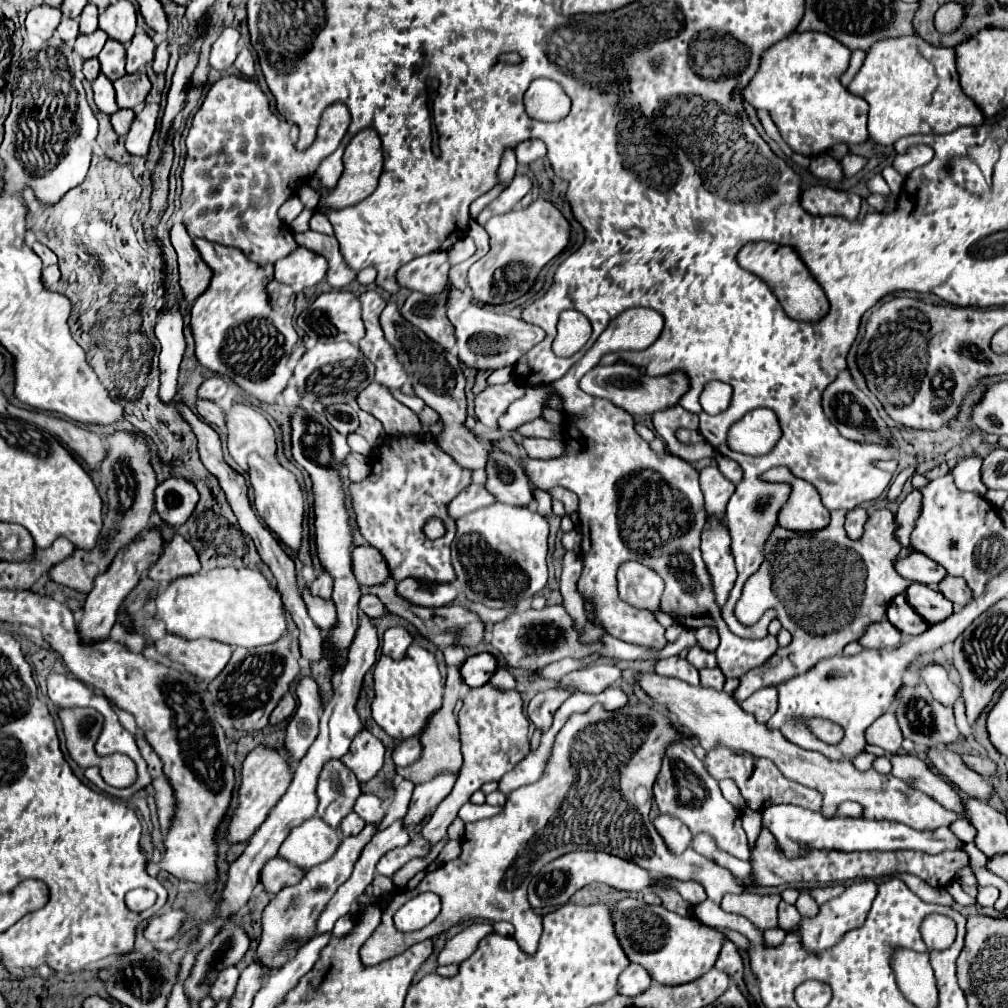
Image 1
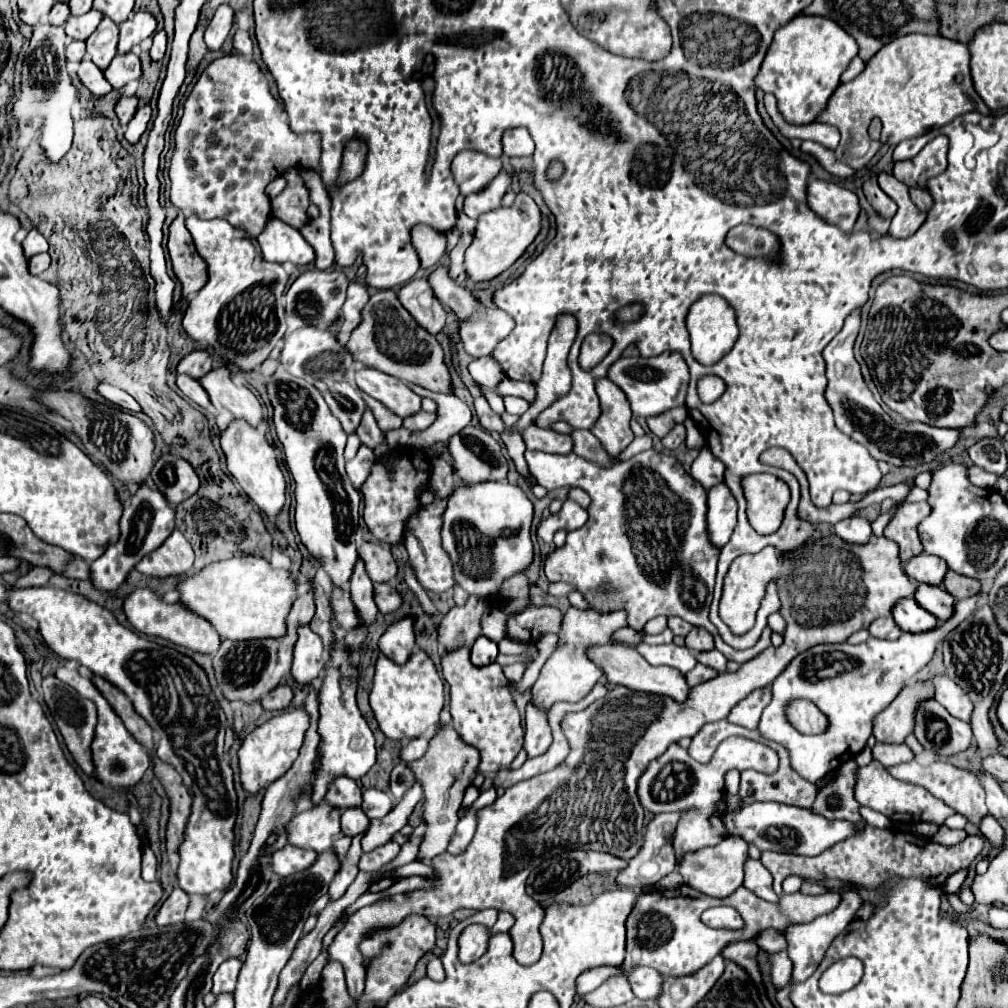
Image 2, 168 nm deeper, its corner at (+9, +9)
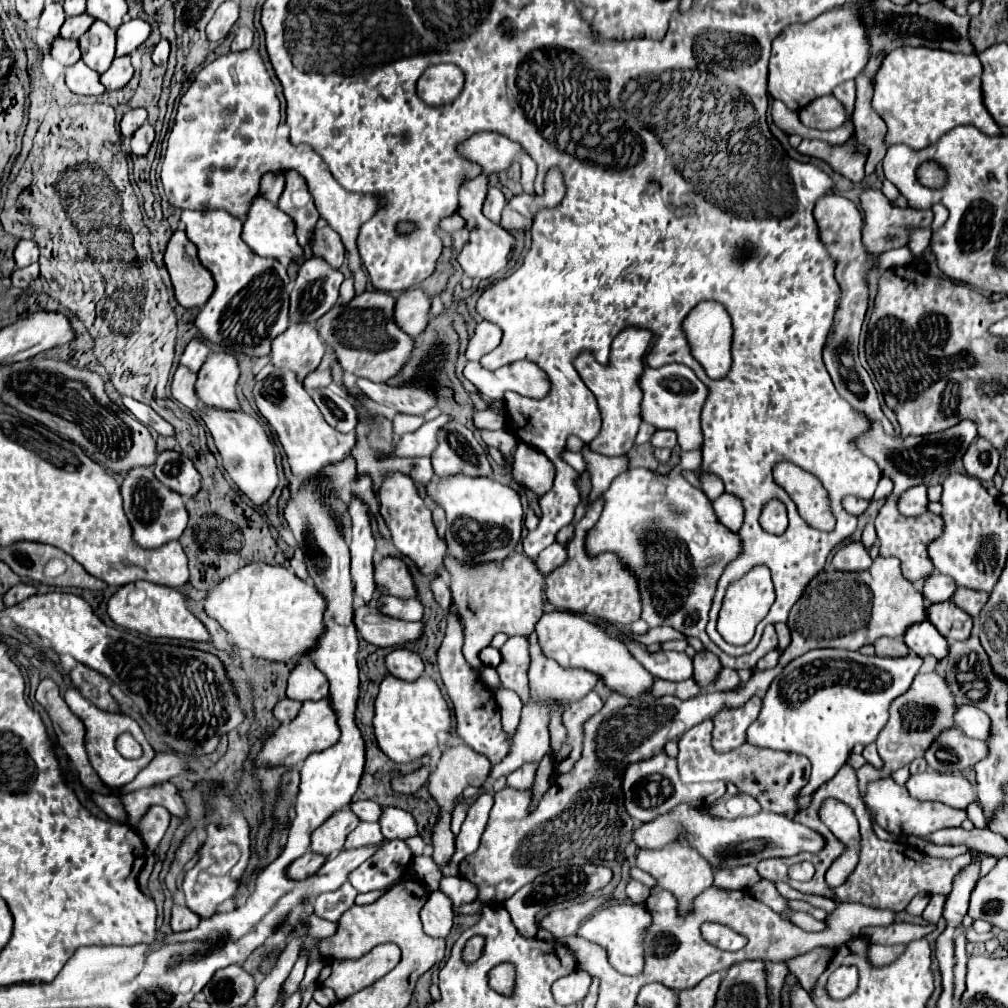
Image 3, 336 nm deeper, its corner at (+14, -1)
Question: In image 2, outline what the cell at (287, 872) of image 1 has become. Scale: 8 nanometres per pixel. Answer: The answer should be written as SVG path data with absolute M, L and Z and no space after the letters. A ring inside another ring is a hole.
M287 844L287 848L281 848L273 854L271 864L273 870L281 876L291 876L295 872L303 872L305 868L309 868L319 854L315 854L313 850L305 850L305 848L295 848L293 844Z

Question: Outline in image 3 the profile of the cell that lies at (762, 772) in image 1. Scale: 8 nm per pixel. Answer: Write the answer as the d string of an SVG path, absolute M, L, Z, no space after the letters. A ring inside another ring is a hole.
M702 722L688 730L682 740L678 742L680 754L678 754L678 770L682 782L732 782L742 794L750 794L752 798L758 798L762 810L778 812L778 814L794 814L798 810L798 796L802 786L806 784L806 778L810 776L810 760L806 756L794 754L794 752L778 752L760 748L754 744L742 744L738 750L730 750L726 754L720 754L712 746L712 722ZM766 768L770 768L770 776L766 774ZM760 774L760 776L756 776Z

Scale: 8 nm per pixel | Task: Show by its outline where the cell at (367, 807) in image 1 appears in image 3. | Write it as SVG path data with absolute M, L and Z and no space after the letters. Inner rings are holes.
M382 806L382 814L380 814L380 830L382 836L388 840L404 840L410 836L416 836L416 822L414 818L400 810L400 808L392 808L392 806Z

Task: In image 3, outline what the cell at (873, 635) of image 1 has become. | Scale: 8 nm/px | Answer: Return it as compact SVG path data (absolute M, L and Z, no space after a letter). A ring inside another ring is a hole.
M882 636L874 642L874 648L876 648L878 656L888 656L888 658L898 658L898 656L908 654L908 646L898 638L884 638Z

